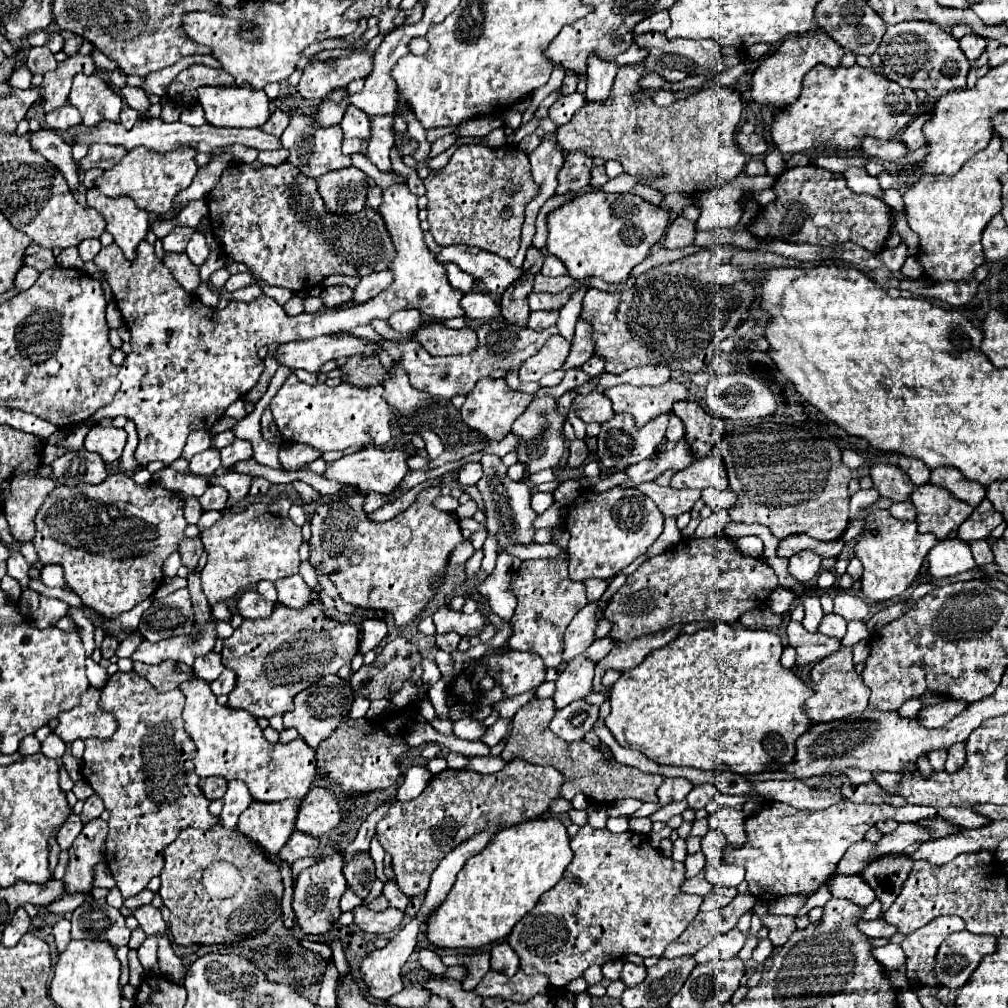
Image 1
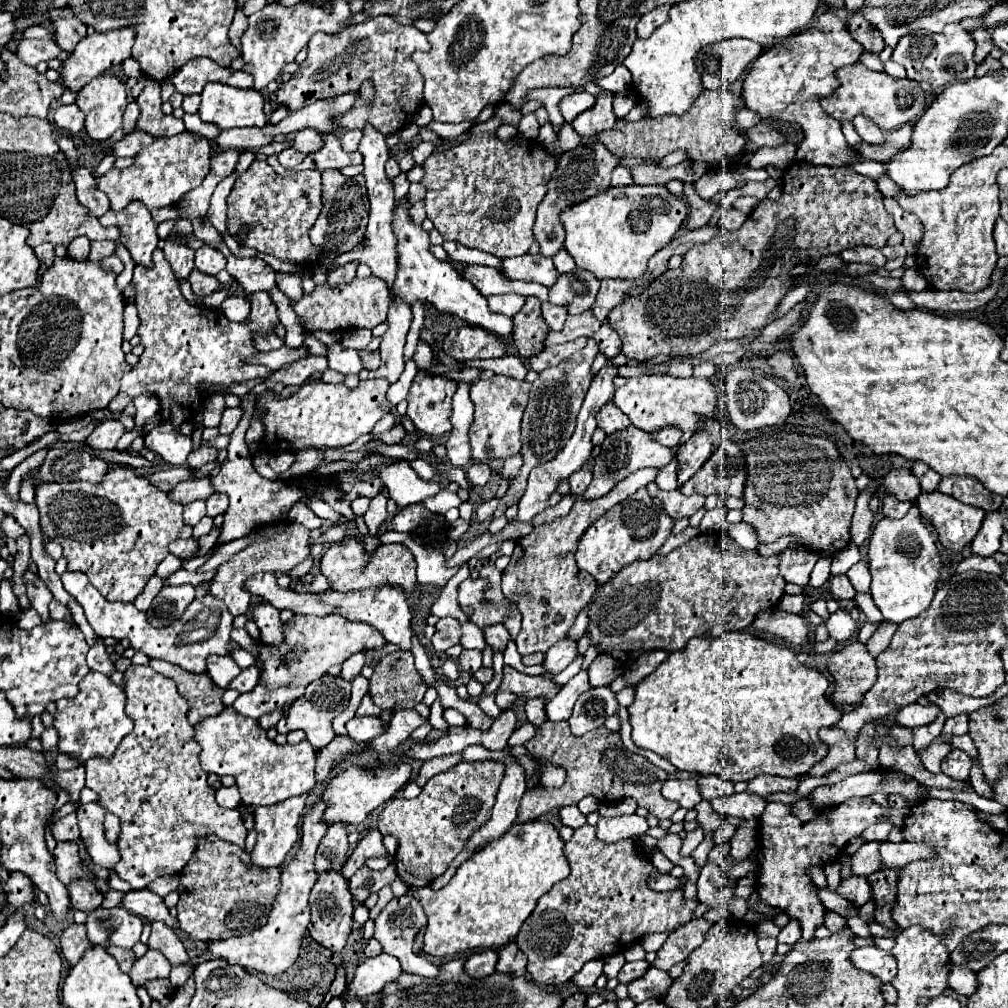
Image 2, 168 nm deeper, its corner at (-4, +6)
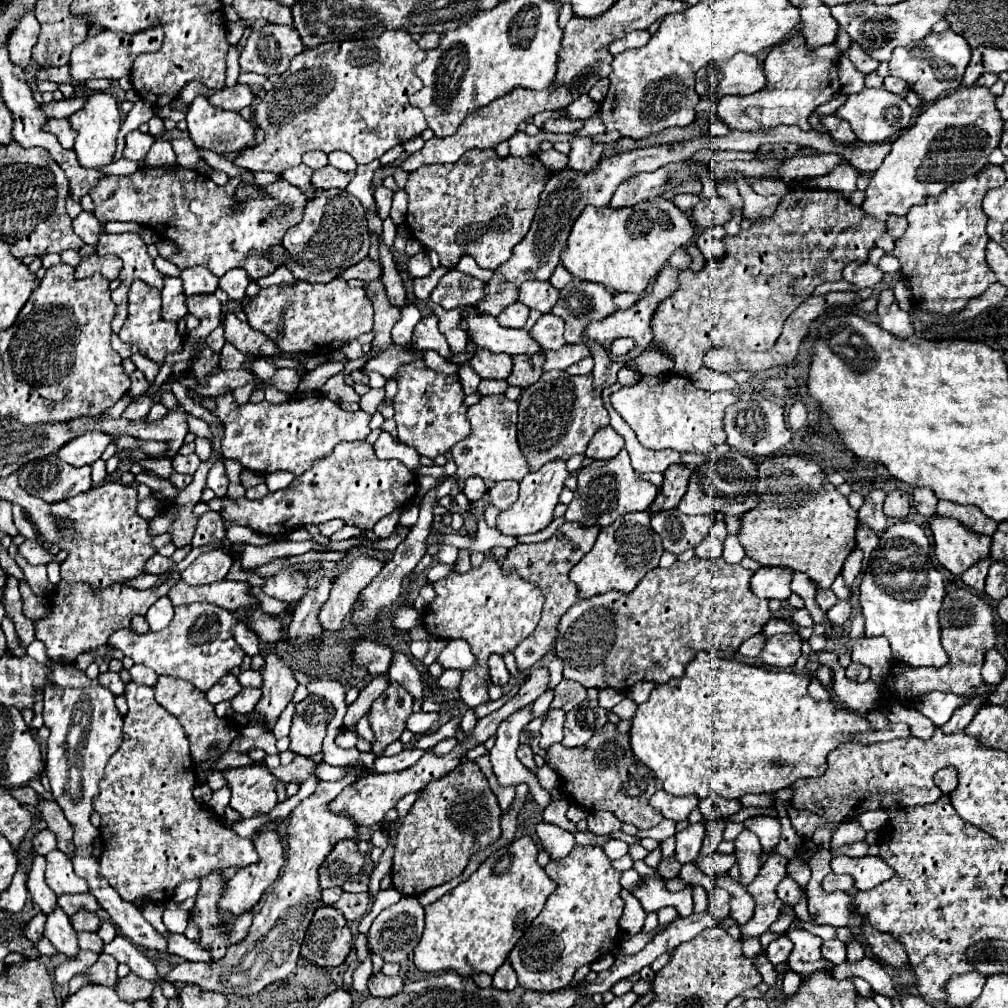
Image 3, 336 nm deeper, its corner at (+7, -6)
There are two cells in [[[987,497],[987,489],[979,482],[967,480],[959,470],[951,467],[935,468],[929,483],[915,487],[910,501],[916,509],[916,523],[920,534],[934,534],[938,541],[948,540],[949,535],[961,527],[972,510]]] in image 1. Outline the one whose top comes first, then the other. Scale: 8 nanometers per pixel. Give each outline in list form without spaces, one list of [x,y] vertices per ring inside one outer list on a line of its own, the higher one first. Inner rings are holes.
[[[939,467],[933,469],[929,483],[947,490],[955,499],[965,502],[973,509],[978,507],[987,497],[986,487],[979,482],[967,480],[956,468]]]
[[[927,483],[915,487],[910,501],[916,509],[916,523],[920,534],[934,534],[938,541],[948,540],[949,535],[961,527],[965,519],[972,513],[973,507],[954,498],[947,490]]]

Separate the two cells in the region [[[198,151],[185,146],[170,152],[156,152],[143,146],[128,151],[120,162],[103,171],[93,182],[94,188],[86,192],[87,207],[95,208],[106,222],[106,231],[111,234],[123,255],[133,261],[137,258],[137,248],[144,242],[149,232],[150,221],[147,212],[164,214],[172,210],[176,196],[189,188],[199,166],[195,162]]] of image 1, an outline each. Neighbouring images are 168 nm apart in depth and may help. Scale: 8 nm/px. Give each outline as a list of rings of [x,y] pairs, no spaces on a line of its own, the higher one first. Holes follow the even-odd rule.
[[[143,146],[134,148],[128,151],[128,154],[124,155],[115,167],[103,171],[103,174],[93,182],[93,187],[109,198],[127,196],[146,213],[164,214],[172,210],[176,196],[182,190],[189,188],[193,177],[197,174],[199,170],[195,162],[197,153],[198,151],[191,146],[170,152],[156,152]]]
[[[97,188],[86,191],[87,207],[95,208],[106,222],[106,231],[111,234],[123,255],[133,261],[137,258],[137,248],[144,242],[149,232],[148,214],[140,210],[131,198],[106,197]]]

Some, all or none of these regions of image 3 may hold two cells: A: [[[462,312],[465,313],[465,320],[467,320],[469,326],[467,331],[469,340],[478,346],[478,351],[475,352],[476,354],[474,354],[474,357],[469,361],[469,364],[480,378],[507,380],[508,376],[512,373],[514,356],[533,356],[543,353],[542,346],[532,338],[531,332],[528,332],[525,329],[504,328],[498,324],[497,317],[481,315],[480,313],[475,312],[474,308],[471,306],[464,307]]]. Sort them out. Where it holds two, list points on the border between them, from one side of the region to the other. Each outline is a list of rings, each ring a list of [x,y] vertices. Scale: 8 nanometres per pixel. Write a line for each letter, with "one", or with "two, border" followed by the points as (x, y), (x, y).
A: two, border (478, 348), (486, 348), (490, 351), (507, 353), (513, 356)

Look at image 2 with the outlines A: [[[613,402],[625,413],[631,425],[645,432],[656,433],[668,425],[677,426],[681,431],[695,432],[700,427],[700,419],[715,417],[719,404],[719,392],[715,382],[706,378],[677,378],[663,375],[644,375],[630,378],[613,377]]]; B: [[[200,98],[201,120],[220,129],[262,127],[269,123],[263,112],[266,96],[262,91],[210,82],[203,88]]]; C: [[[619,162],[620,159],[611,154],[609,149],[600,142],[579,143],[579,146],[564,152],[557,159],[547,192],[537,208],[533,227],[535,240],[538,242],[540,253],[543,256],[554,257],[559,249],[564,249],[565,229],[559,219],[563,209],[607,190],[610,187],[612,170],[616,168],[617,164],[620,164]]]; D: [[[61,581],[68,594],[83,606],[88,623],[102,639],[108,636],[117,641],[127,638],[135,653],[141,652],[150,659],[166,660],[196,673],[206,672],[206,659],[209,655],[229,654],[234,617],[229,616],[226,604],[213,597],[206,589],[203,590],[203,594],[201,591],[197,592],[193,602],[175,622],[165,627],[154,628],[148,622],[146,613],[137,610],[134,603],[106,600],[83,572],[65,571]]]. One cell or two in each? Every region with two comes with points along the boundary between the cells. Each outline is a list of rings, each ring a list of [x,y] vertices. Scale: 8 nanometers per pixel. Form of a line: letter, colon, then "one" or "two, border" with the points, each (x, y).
A: one
B: one
C: one
D: one

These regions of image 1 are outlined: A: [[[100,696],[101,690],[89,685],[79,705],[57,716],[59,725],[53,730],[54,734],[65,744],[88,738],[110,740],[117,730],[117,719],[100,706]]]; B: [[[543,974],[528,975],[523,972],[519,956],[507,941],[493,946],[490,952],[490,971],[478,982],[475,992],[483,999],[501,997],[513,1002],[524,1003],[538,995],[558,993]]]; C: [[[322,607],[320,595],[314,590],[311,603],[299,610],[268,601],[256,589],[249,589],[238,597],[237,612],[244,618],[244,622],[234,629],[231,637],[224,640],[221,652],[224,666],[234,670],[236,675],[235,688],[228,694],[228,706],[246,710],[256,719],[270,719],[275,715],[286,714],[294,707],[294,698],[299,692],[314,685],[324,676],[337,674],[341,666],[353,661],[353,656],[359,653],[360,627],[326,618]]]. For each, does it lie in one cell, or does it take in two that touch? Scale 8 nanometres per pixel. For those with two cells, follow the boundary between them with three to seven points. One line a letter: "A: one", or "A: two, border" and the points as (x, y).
A: one
B: two, border (521, 968), (511, 976), (500, 971), (490, 970)
C: two, border (276, 603), (268, 617), (244, 619)

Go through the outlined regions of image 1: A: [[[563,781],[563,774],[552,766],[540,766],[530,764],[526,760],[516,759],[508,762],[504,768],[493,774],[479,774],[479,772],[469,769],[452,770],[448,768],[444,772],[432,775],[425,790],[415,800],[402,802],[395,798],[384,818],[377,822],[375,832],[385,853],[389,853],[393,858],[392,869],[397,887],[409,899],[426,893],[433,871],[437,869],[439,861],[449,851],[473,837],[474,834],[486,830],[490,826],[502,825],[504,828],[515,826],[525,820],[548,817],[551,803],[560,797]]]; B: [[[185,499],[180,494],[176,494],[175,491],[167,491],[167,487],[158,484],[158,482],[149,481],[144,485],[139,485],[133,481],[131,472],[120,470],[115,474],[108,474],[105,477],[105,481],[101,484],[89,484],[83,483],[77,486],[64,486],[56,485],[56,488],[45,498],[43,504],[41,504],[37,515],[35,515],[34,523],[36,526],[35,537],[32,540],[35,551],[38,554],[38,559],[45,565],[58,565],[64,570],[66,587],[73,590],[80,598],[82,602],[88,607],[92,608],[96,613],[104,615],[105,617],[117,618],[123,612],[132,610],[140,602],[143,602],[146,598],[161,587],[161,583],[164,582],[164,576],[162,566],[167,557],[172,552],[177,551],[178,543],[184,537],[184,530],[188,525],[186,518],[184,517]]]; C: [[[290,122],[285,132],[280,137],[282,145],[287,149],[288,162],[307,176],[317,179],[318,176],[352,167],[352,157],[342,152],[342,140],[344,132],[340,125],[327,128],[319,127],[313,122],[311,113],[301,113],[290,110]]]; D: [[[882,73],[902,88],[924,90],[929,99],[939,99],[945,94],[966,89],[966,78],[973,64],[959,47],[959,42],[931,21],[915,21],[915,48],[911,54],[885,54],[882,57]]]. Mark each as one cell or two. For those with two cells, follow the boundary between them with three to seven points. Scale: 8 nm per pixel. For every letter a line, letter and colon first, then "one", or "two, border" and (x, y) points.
A: one
B: one
C: one
D: one

